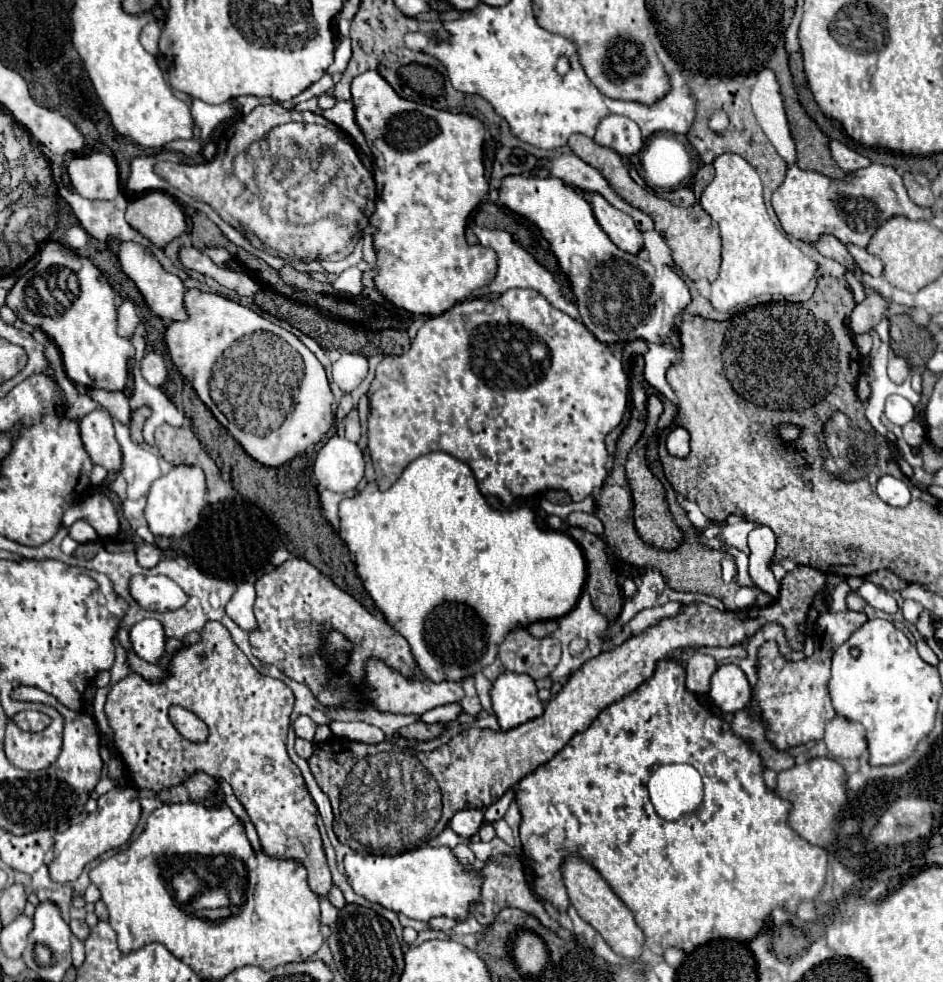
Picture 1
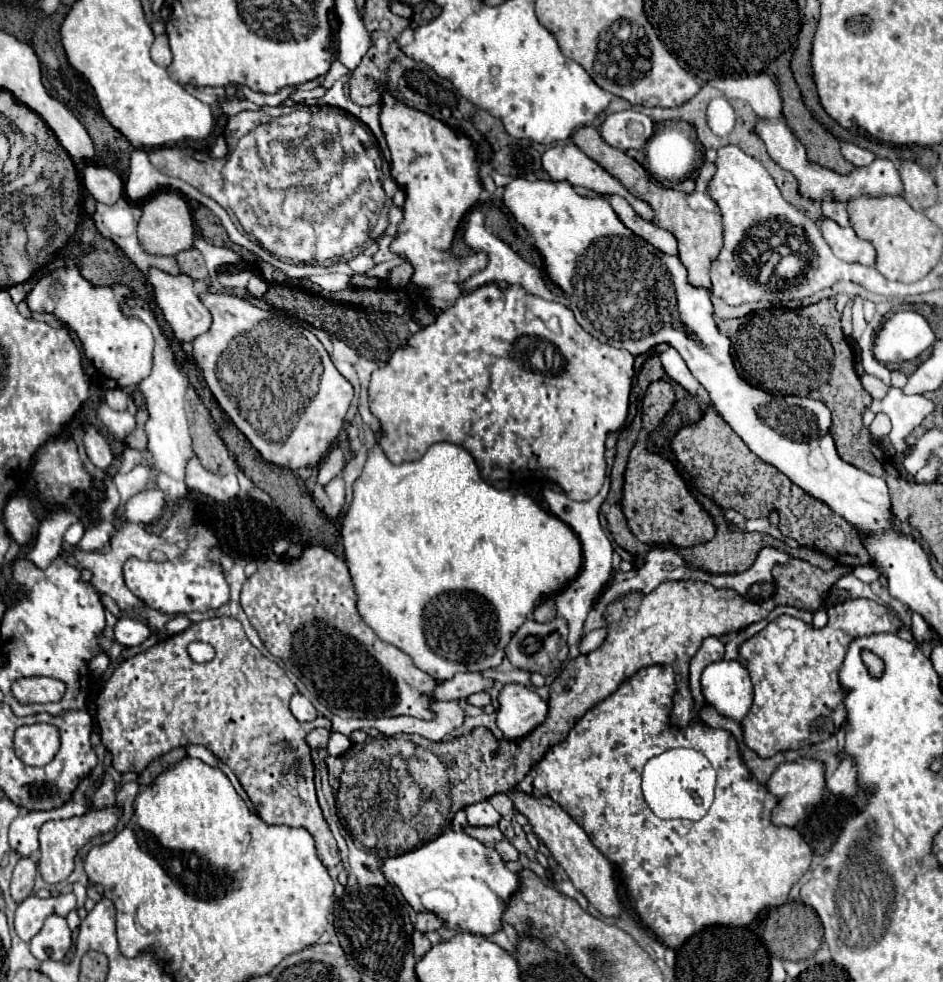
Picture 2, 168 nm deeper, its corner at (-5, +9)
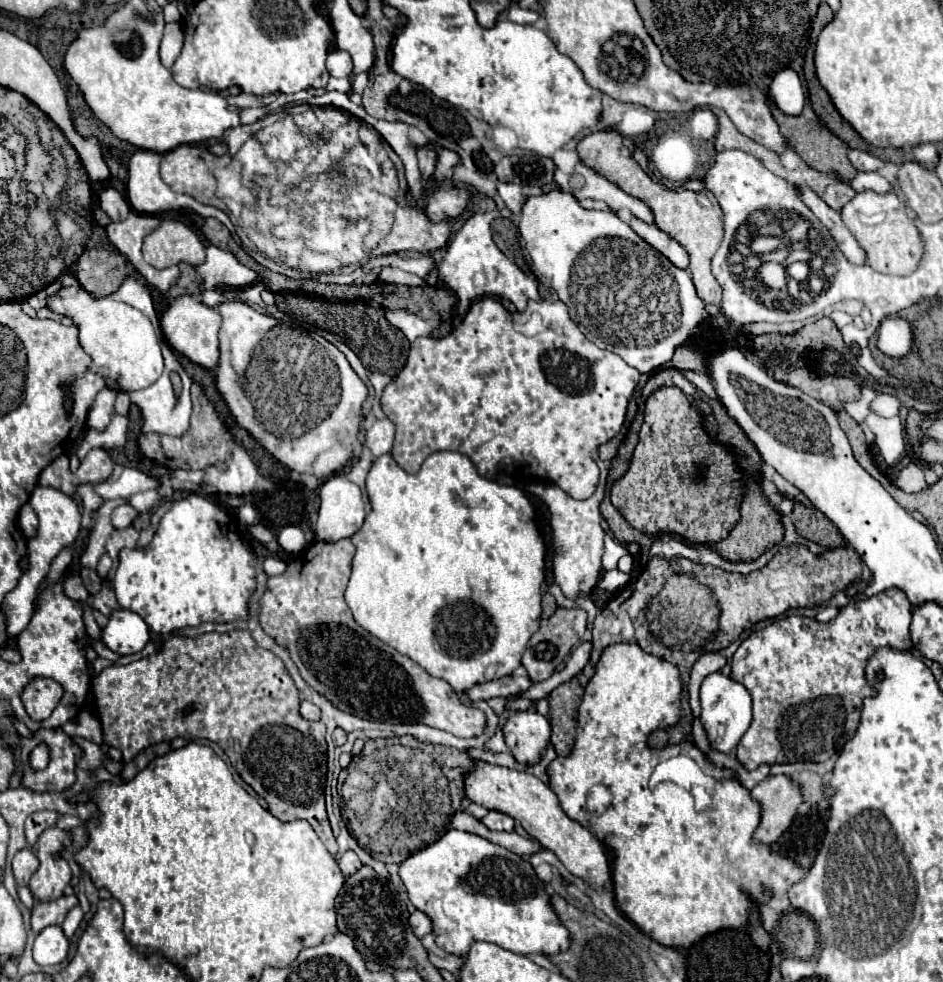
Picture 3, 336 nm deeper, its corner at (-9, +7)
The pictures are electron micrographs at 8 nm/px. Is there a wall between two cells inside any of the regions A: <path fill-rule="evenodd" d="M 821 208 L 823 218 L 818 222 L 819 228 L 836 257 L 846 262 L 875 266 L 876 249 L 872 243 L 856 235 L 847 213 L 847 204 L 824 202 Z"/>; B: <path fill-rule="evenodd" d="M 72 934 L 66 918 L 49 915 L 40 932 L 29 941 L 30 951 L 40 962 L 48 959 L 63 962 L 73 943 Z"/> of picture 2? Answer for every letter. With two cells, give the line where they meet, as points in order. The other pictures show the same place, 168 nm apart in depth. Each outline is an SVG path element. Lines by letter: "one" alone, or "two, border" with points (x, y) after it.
A: two, border (823, 218), (830, 218), (840, 225), (850, 226)
B: one

